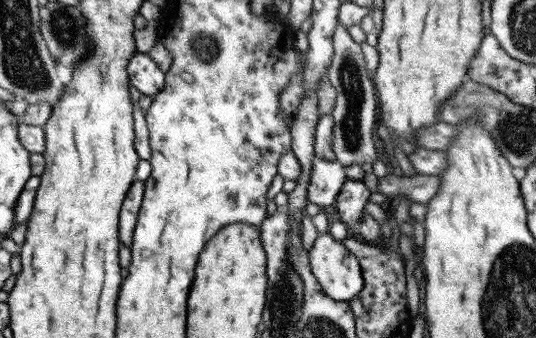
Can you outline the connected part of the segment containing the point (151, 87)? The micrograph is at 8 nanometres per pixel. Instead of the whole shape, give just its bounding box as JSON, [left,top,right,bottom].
[129,52,168,97]

